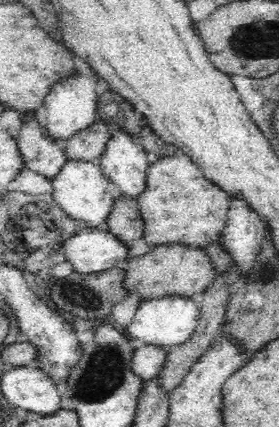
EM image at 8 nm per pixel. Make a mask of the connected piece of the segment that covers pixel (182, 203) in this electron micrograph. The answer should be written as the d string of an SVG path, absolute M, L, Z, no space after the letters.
M149 125L141 127L136 139L149 153L159 157L149 165L145 189L136 198L143 218L143 238L148 245L187 243L201 247L222 237L231 203L229 193L205 178L187 154L165 143Z

